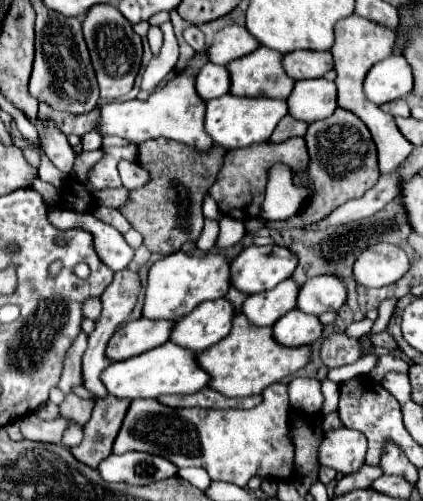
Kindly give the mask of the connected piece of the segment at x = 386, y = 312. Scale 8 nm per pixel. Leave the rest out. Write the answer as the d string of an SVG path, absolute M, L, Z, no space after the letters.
M385 299L385 301L381 301L381 305L379 305L379 317L377 317L377 321L375 321L371 333L383 331L383 329L387 327L387 323L389 323L389 319L391 319L395 307L397 307L397 299Z

